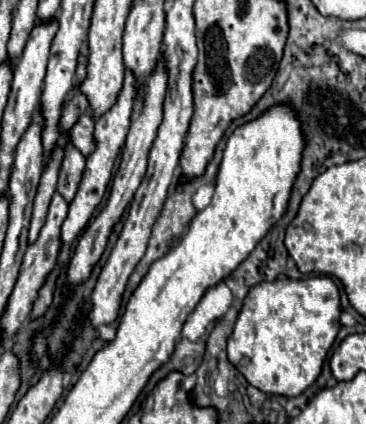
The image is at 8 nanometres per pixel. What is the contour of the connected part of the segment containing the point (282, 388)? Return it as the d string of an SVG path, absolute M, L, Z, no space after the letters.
M328 276L272 280L256 284L228 338L228 360L244 378L266 394L300 396L310 388L340 330L340 290Z

